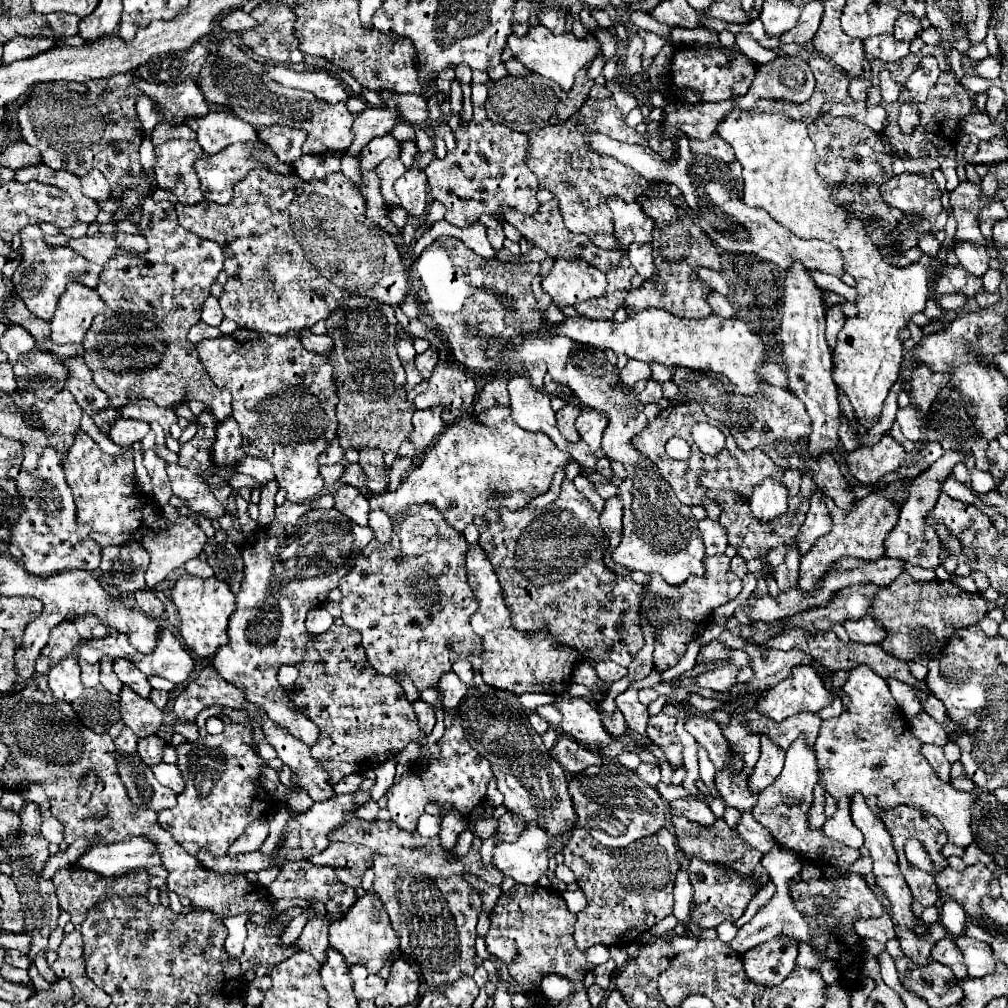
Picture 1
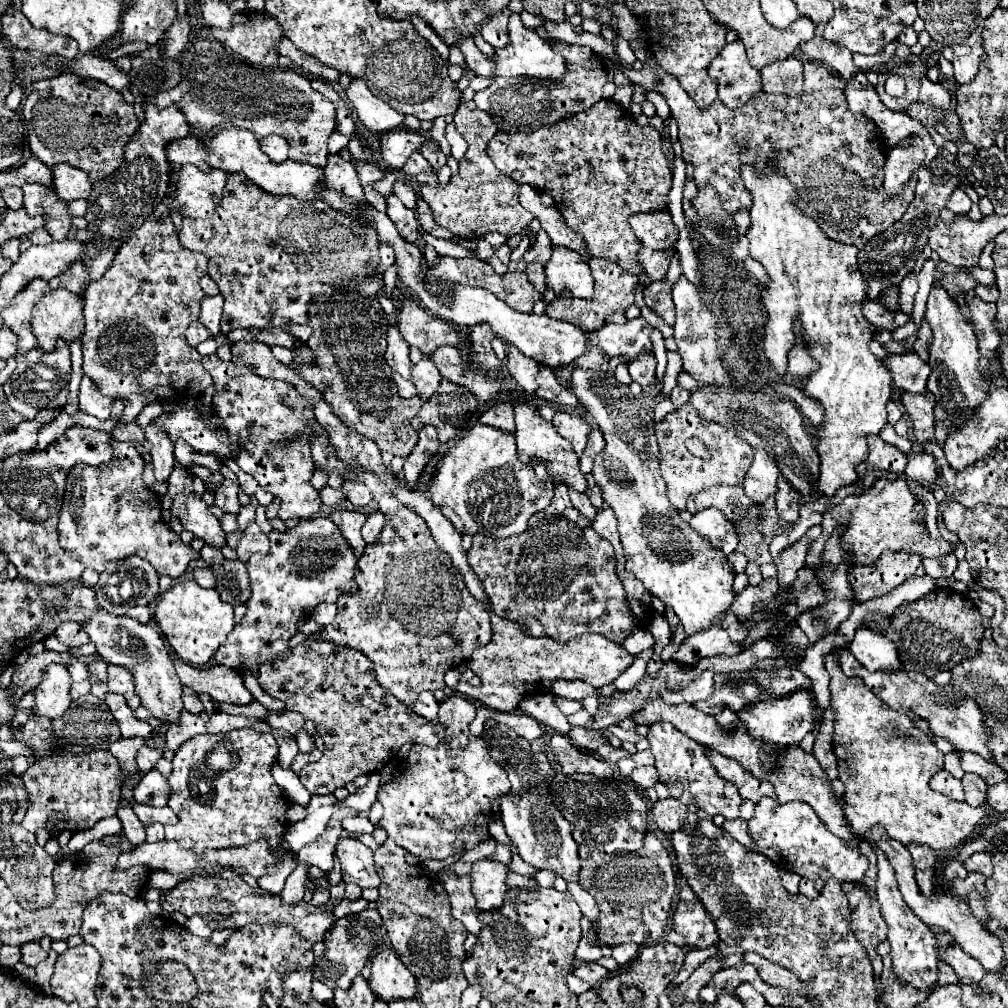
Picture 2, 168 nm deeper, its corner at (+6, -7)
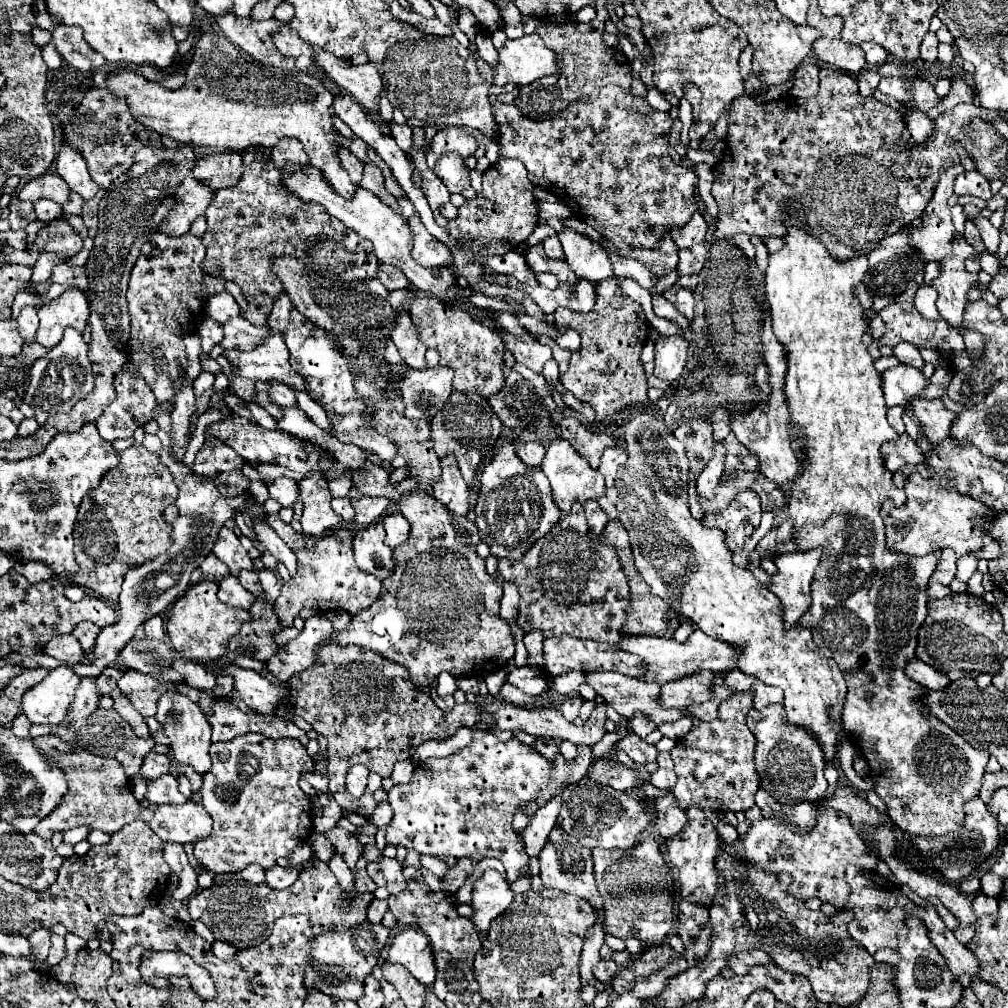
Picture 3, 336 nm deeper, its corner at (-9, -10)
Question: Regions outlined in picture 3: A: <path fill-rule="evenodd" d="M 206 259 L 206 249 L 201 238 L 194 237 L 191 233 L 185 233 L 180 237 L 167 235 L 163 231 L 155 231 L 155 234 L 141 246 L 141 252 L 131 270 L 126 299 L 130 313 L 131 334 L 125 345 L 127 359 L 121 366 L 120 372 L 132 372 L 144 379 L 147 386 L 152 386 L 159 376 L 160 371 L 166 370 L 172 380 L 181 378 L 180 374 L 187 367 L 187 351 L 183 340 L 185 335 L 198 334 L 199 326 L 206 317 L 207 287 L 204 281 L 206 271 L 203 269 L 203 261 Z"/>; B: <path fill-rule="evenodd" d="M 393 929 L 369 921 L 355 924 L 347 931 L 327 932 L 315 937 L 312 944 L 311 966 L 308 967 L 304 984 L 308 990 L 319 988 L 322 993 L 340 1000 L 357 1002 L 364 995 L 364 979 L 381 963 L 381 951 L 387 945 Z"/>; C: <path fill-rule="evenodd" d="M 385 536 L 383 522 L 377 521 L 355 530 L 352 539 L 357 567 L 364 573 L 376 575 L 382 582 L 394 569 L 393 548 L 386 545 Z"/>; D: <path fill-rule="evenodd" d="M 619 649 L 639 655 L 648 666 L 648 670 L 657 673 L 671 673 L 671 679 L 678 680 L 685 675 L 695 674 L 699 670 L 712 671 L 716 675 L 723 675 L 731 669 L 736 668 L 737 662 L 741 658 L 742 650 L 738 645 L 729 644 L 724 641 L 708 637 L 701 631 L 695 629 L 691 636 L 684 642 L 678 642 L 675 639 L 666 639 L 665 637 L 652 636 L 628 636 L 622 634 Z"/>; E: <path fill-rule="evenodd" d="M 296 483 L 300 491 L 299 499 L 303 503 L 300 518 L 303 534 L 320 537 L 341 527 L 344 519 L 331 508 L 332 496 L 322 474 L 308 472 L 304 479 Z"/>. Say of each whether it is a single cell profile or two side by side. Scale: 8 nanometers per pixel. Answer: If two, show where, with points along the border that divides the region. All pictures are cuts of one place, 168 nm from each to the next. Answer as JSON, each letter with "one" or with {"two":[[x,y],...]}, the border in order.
{"A":"one","B":"one","C":"one","D":"one","E":"one"}

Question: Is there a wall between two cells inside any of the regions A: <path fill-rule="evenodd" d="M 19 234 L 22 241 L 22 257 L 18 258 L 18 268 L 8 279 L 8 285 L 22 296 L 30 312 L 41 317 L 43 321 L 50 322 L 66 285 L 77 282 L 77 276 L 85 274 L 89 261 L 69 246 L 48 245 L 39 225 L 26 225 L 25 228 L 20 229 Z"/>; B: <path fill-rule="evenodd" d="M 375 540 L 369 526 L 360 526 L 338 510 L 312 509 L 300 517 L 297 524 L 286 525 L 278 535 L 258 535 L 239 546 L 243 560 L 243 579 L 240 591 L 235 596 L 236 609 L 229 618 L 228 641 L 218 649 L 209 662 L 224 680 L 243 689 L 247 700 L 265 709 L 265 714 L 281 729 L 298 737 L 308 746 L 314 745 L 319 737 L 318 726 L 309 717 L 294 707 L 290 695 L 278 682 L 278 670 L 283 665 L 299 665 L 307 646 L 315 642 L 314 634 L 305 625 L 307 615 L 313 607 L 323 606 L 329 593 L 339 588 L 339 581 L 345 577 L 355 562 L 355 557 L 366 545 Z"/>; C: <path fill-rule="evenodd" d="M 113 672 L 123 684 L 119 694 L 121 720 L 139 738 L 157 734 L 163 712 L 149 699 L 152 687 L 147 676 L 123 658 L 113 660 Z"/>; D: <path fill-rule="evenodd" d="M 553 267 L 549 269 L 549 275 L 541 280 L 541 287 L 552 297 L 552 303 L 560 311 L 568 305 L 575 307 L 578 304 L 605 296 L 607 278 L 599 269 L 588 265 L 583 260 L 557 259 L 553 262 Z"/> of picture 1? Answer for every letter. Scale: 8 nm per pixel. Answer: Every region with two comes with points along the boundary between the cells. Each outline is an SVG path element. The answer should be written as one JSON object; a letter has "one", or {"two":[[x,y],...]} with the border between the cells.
{"A":"one","B":"one","C":{"two":[[123,686],[126,685],[140,696],[148,698]]},"D":"one"}

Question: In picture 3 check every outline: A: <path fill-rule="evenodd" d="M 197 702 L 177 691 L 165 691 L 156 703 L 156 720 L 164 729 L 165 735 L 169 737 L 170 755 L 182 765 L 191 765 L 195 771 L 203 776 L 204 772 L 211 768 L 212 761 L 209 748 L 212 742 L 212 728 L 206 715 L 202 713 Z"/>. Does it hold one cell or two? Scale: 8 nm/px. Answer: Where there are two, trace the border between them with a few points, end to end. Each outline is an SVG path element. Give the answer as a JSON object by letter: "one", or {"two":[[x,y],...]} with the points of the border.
{"A":"one"}

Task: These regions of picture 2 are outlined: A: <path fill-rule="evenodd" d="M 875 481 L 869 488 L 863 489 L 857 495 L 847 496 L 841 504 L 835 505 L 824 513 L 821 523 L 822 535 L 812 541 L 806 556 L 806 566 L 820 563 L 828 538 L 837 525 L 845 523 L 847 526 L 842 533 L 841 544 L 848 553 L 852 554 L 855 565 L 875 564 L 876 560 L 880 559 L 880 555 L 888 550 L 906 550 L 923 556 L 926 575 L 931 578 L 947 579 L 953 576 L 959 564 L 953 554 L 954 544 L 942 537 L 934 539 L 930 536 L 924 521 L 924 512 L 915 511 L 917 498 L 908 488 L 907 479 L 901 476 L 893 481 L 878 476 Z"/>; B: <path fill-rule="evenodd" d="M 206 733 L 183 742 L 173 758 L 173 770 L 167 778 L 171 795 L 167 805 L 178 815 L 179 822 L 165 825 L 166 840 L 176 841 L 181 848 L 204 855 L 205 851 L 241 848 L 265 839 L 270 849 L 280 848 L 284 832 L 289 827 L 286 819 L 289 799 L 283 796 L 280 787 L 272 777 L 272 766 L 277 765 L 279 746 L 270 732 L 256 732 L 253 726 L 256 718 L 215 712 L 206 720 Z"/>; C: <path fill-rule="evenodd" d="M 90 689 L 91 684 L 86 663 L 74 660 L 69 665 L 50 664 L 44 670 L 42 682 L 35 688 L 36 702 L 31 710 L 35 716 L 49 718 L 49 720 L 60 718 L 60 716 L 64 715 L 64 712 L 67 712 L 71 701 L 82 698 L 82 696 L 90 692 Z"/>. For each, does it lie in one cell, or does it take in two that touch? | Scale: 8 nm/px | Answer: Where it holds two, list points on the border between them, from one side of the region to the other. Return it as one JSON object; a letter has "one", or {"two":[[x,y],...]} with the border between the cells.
{"A":{"two":[[952,553],[950,552],[940,557],[923,558]]},"B":{"two":[[252,728],[246,726],[225,732],[206,733]]},"C":{"two":[[67,665],[66,669],[70,677],[69,693],[71,700]]}}

